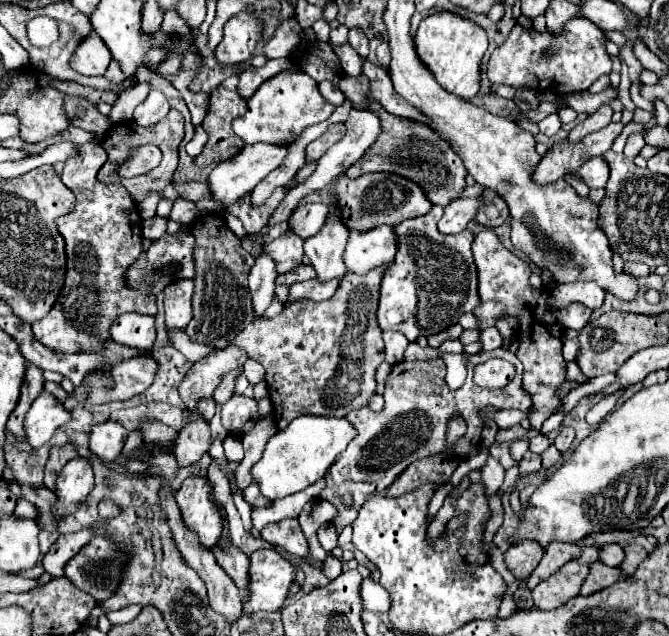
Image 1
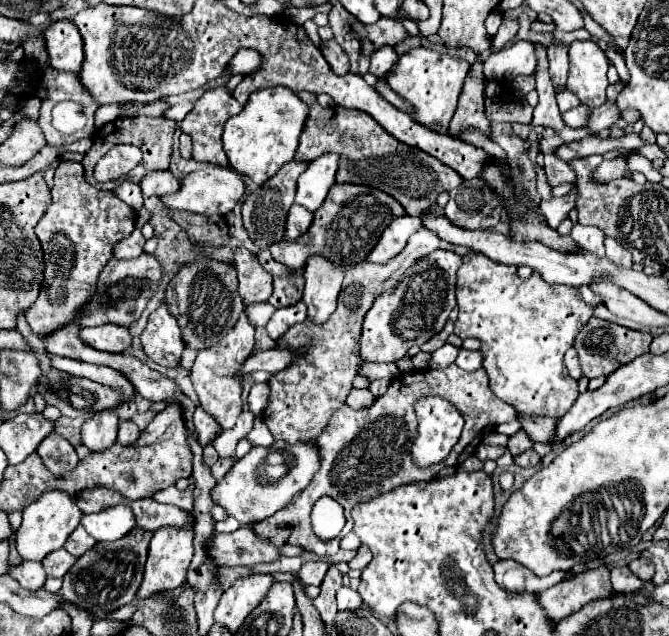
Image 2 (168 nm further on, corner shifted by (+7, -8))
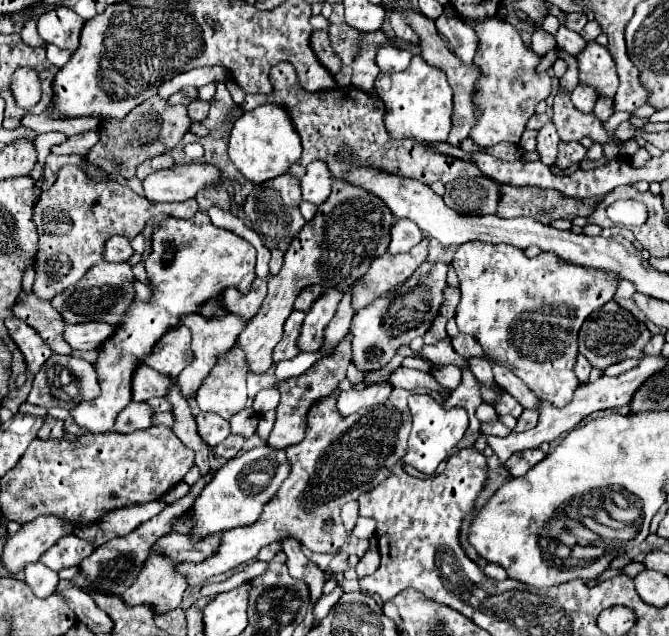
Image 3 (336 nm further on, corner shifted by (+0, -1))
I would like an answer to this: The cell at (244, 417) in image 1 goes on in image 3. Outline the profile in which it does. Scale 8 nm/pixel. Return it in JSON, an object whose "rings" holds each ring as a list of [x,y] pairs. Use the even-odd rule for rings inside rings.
{"rings":[[[234,347],[220,355],[216,367],[198,389],[196,401],[202,413],[216,413],[230,419],[246,407],[246,399],[244,353]]]}

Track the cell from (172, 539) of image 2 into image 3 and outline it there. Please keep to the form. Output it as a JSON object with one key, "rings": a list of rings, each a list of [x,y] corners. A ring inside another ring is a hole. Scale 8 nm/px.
{"rings":[[[152,553],[136,581],[122,593],[126,605],[150,605],[156,615],[176,609],[186,591],[184,581],[176,577],[176,563]]]}

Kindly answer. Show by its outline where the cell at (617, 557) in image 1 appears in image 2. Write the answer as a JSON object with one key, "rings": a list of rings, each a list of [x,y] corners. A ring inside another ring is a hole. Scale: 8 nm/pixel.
{"rings":[[[611,566],[611,584],[615,592],[635,592],[643,586],[643,582],[633,576],[633,572],[629,572],[627,566]]]}

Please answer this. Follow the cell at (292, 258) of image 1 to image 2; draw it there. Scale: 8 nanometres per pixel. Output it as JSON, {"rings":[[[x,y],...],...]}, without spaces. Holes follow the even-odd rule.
{"rings":[[[239,248],[235,252],[235,268],[243,300],[249,300],[249,304],[269,300],[273,292],[273,274],[261,266],[257,254]]]}

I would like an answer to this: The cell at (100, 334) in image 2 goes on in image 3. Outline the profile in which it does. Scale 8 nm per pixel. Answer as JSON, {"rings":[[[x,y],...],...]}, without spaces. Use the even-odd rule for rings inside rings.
{"rings":[[[90,321],[80,324],[68,324],[64,331],[64,341],[78,351],[90,351],[104,341],[112,333],[112,325],[104,325],[103,322]]]}

